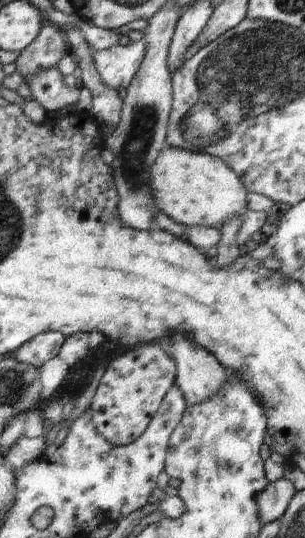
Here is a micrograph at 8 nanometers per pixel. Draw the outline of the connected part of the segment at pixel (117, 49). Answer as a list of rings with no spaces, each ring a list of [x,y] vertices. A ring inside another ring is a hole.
[[[144,39],[137,40],[129,45],[111,46],[97,50],[91,47],[93,60],[100,74],[100,79],[113,90],[128,87],[132,78],[139,70],[147,50]]]

